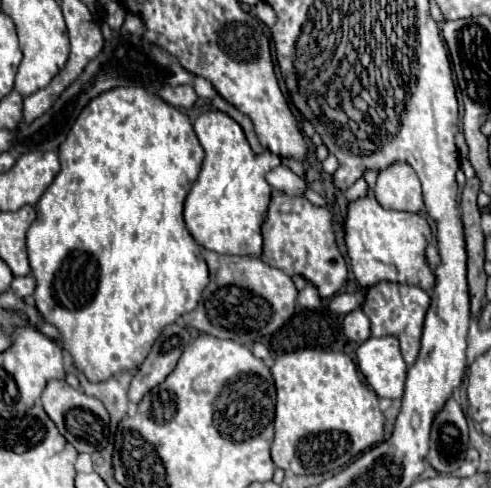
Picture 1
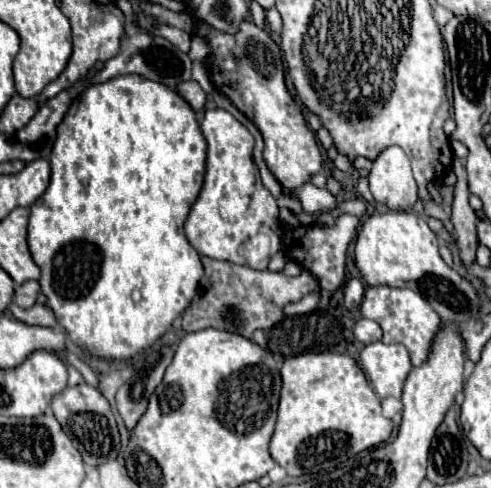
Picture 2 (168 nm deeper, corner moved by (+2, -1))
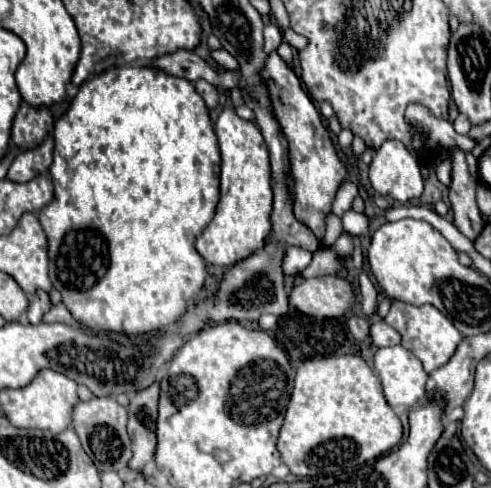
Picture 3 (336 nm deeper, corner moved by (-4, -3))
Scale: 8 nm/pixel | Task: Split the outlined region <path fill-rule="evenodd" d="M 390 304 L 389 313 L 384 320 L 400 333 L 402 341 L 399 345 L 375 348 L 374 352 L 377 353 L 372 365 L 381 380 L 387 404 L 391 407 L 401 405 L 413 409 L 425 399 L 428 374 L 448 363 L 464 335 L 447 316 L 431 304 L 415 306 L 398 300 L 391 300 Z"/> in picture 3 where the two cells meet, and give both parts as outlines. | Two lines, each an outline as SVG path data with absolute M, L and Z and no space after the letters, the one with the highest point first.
M391 300L390 304L389 313L384 318L385 323L400 333L402 337L400 345L404 345L405 349L421 360L424 371L429 374L442 367L444 363L448 363L448 359L451 359L464 335L455 328L447 316L431 304L415 306L398 300Z
M404 345L375 348L374 370L381 380L387 404L413 409L425 399L428 373L423 364Z

